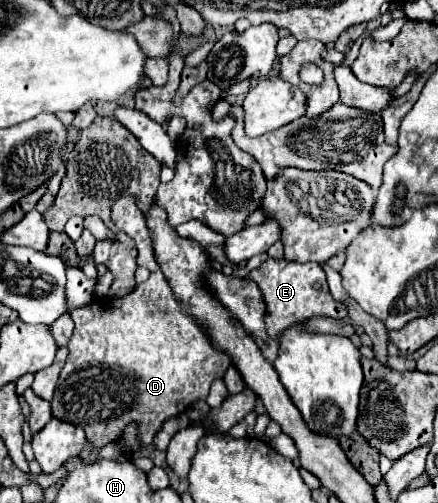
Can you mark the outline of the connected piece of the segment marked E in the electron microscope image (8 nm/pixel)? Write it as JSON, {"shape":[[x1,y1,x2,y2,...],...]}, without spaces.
{"shape":[[268,258,264,264,254,268,246,280,252,280,258,284,262,292,262,300,266,304,266,332,270,338,276,338,280,332,284,332,294,322,308,320,312,316,328,316,328,318,346,318,346,308,342,308,340,302,336,302,328,290,326,274,320,264,306,262,306,264,294,264,286,260,272,260]]}

